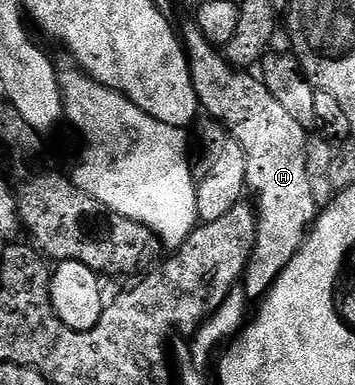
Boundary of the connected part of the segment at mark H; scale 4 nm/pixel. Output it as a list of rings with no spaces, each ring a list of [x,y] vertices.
[[[189,26],[186,30],[185,36],[183,32],[183,47],[185,49],[185,55],[189,58],[189,73],[191,74],[191,82],[195,86],[195,94],[197,95],[198,105],[202,109],[205,108],[210,117],[214,120],[218,120],[220,124],[225,125],[225,131],[229,133],[232,143],[238,144],[241,147],[241,152],[245,155],[245,164],[243,163],[243,184],[253,197],[251,197],[252,203],[255,205],[255,211],[257,213],[257,244],[253,248],[252,254],[249,256],[249,264],[245,267],[245,275],[243,277],[243,285],[246,290],[248,299],[253,302],[260,301],[268,292],[269,287],[279,278],[279,274],[286,268],[291,262],[291,258],[295,258],[295,254],[301,245],[304,244],[306,236],[309,234],[309,229],[312,228],[314,220],[319,215],[319,203],[317,204],[317,196],[313,193],[313,184],[309,181],[309,152],[305,149],[305,134],[307,134],[307,128],[300,125],[299,122],[295,122],[291,118],[290,114],[287,114],[286,108],[282,107],[281,103],[278,103],[278,99],[271,94],[270,90],[267,90],[267,86],[262,83],[260,79],[255,75],[251,75],[248,71],[238,70],[228,63],[225,56],[219,51],[218,45],[207,42],[207,38],[203,38],[203,34],[198,30],[196,26]]]

